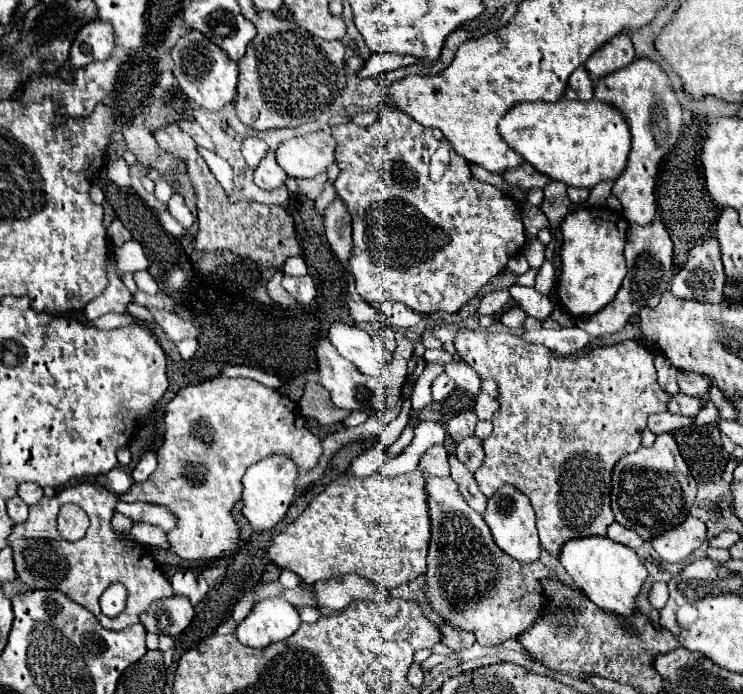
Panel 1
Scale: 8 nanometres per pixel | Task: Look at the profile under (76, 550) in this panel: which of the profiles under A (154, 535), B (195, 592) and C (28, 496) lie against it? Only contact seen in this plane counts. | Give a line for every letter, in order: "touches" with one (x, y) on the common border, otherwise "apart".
A: touches (141, 544)
B: touches (171, 586)
C: touches (37, 502)

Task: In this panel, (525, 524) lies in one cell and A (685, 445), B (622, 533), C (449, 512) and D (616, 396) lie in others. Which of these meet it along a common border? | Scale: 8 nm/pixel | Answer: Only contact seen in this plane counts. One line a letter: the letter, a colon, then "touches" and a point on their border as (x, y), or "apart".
A: apart
B: apart
C: touches (502, 549)
D: touches (530, 504)

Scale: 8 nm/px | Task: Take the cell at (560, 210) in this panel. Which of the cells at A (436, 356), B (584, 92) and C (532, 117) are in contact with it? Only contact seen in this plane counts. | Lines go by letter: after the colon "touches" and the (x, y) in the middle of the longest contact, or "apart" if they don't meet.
A: apart
B: apart
C: touches (560, 182)

